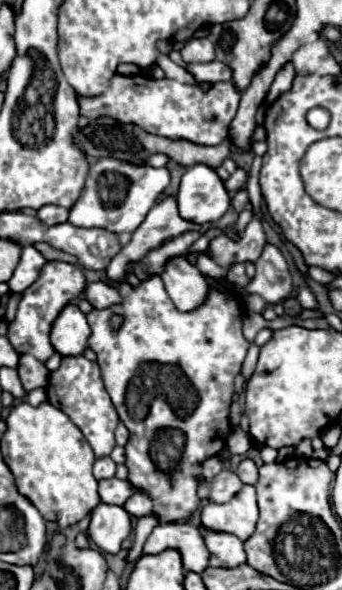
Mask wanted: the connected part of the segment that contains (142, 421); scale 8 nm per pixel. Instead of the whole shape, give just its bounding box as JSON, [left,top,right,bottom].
[86,274,250,521]

